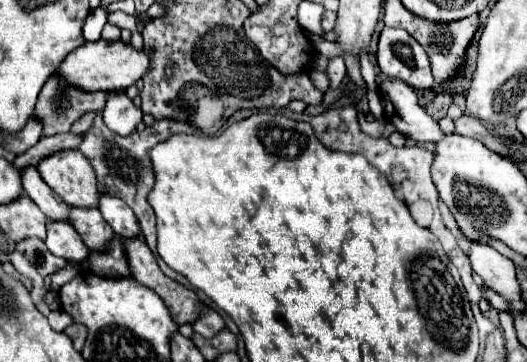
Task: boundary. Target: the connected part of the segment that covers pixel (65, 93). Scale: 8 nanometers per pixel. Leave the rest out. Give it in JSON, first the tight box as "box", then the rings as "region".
{"box":[35,77,109,135],"region":[[[55,77],[47,79],[39,93],[39,101],[35,107],[37,117],[43,121],[43,135],[57,135],[71,129],[73,121],[77,121],[87,111],[101,113],[107,103],[109,93],[83,93],[75,87],[63,87]]]}

